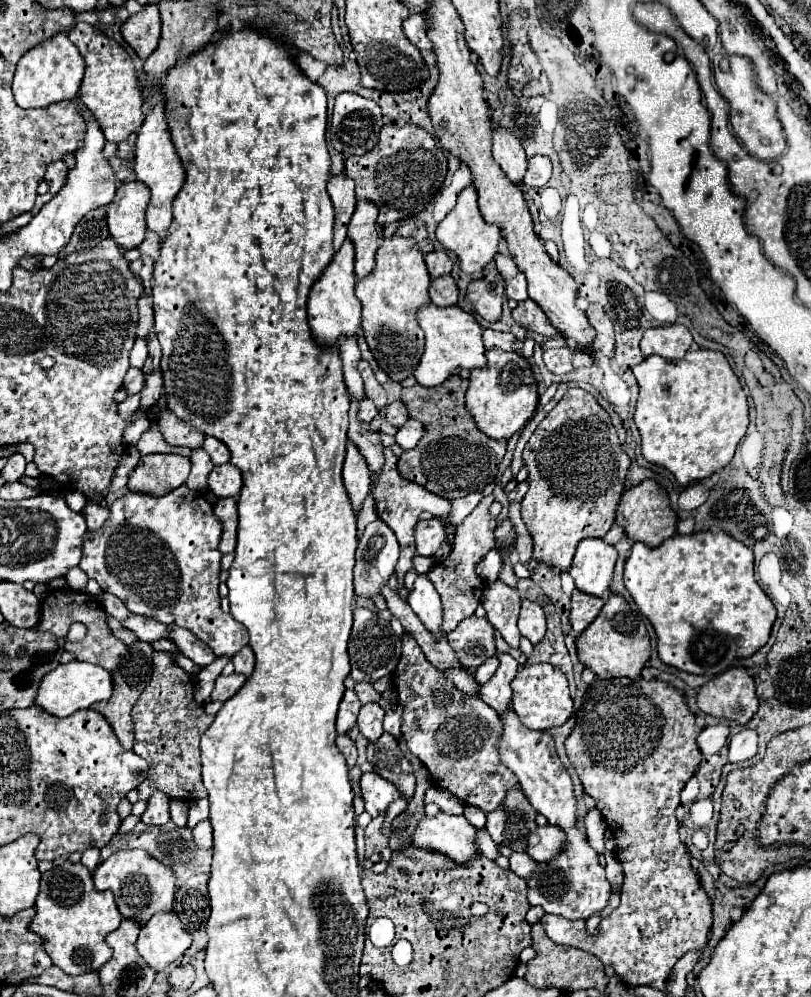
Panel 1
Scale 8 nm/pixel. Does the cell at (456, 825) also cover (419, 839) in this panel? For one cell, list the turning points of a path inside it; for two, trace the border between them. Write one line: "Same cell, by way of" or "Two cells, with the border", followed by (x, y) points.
Same cell, by way of (439, 836)

